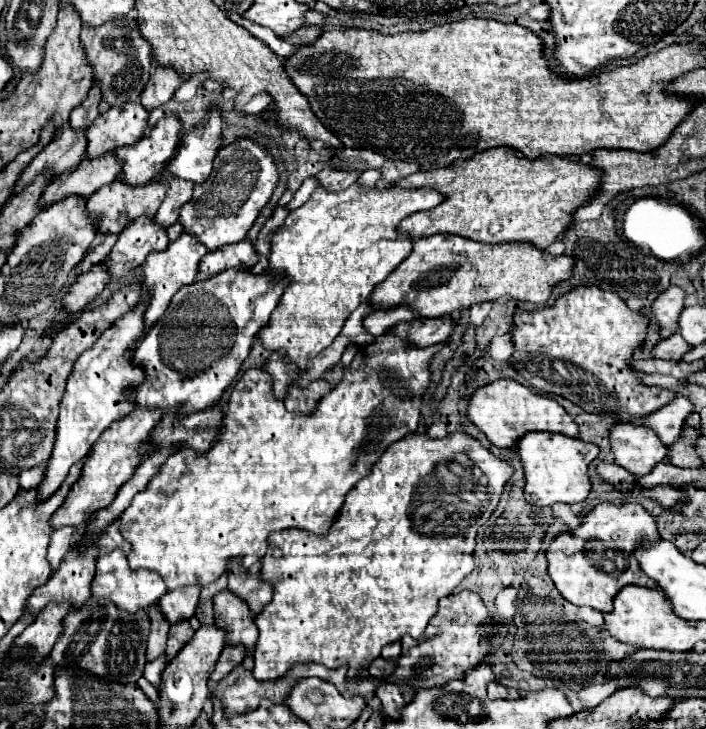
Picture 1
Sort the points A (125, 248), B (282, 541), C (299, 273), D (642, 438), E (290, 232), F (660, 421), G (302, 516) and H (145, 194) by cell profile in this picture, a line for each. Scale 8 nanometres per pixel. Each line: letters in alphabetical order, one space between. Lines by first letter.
A
B
C E
D
F
G
H

